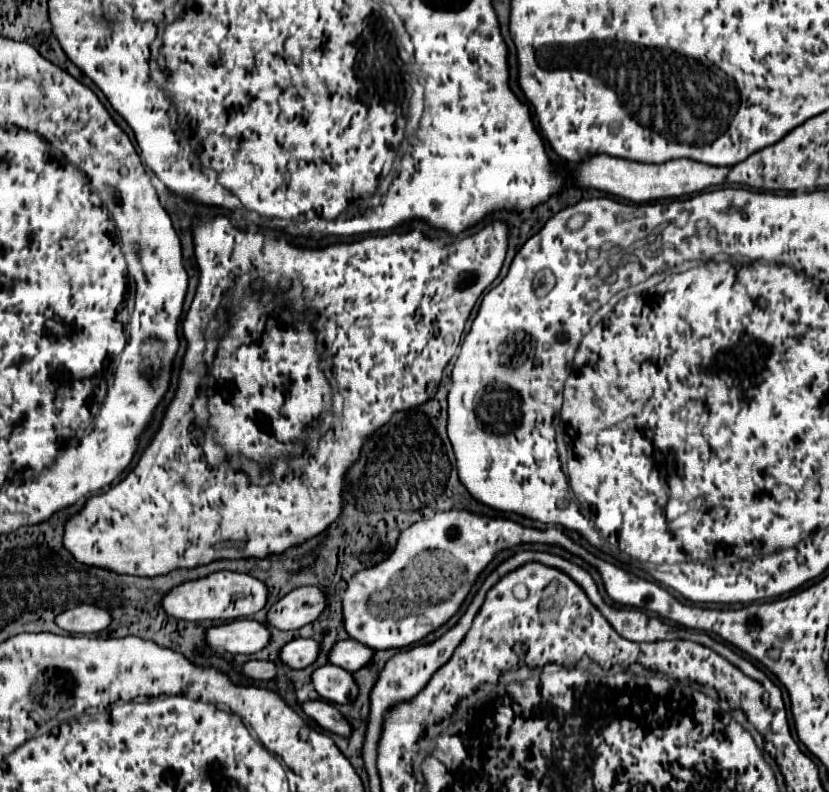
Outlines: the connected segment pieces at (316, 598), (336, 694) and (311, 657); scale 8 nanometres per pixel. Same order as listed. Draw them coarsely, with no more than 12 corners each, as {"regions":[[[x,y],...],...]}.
{"regions":[[[296,588],[270,606],[266,620],[298,630],[326,610],[318,588]],[[332,664],[312,672],[320,698],[346,704],[358,694],[352,674]],[[298,638],[284,644],[278,658],[290,668],[316,660],[318,642]]]}

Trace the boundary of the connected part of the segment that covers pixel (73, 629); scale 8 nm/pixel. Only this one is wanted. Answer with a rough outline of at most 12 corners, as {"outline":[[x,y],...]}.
{"outline":[[76,606],[56,616],[70,634],[100,632],[110,614],[96,606]]}

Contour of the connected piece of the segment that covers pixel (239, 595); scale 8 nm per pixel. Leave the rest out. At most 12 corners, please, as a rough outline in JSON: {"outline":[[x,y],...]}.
{"outline":[[220,570],[162,600],[178,620],[232,620],[262,610],[258,578]]}

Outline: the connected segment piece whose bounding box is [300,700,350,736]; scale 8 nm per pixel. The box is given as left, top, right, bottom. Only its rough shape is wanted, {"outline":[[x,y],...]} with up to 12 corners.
{"outline":[[306,700],[302,712],[320,728],[350,736],[344,716],[324,700]]}

